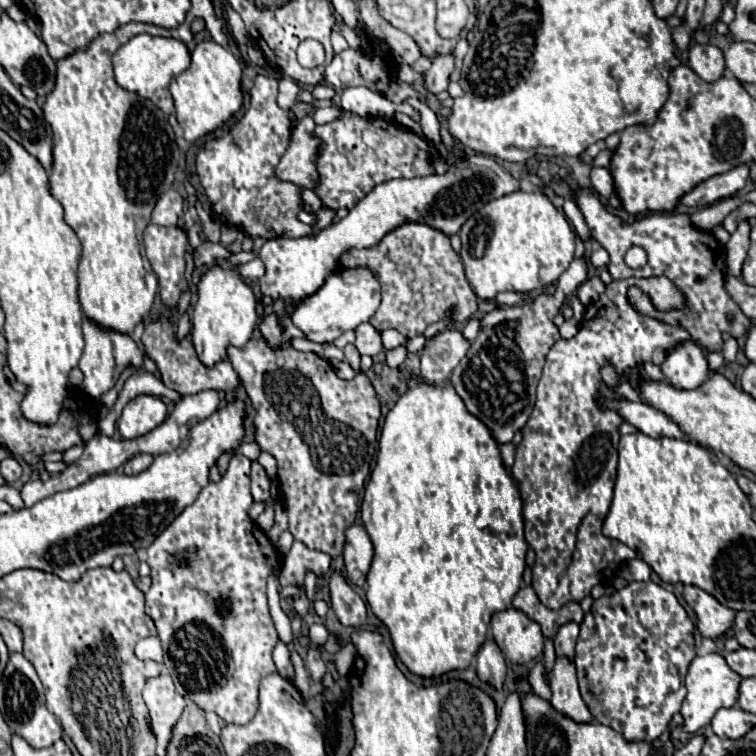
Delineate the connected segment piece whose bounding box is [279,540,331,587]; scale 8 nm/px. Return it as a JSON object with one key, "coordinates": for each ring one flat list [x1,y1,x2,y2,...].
{"coordinates":[[295,540,291,550,285,556,285,562,279,574,281,587,284,584,299,586,303,584,303,576,306,575,307,568,311,568,317,577,325,576,331,566,331,556,321,552,321,550,311,550,303,542]]}

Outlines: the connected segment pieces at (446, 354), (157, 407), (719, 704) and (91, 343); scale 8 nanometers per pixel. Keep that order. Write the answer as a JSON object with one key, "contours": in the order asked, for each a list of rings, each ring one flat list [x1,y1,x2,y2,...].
{"contours":[[[447,328,435,338,427,340,421,354,421,378,427,384,443,384,461,358,467,354,469,342,457,328]],[[137,396,125,408,117,428,125,440,145,436,167,418,167,406,157,396]],[[705,654,705,656,697,656,691,666,689,672,685,676,685,686,687,686,687,698,683,700,681,706,681,716,683,716,683,730,695,734,699,728,705,728,713,714,719,708,731,708,737,702,737,688,739,688,741,676,735,674,725,658,721,654]],[[83,318,83,334,85,334,85,350,79,360,79,368,83,370,85,380,81,384,81,392,87,398,97,402,107,390,111,390,115,386,115,382,125,366,131,364,131,366,139,368,143,364,143,352,133,342,131,336,125,336,125,334,119,334,113,330,103,330,103,328,95,326,93,322,89,322,87,318]]]}

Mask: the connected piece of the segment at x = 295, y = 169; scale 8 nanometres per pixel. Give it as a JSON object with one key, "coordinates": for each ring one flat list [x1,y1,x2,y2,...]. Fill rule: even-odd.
{"coordinates":[[305,116,293,130,291,144,283,154,283,158,279,160,279,164,275,166,275,176,295,186,313,188,317,182,315,156,319,144,321,142,313,136,313,118]]}

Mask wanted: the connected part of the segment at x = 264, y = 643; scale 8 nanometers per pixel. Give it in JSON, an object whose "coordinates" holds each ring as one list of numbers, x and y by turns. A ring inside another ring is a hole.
{"coordinates":[[235,454,229,462,229,468,227,472,221,476,219,482,209,482,197,496,197,500,187,506,157,538,155,542,147,548,147,564,151,566,151,588,149,592,145,594,145,610,147,614,153,618,155,626,157,626,157,636,163,644,163,662,169,670,169,676,173,678,175,682,175,688,181,696,185,698,191,698,201,710,211,710,215,712,219,718,223,718,225,722,229,724,247,724,255,712,257,712,257,688,259,688,259,680,271,672,275,672,275,664,271,660,271,652,273,652,273,646,277,644,279,636,275,632,275,626,273,626,273,620,269,616,269,606,267,606,267,594,265,594,265,582,267,582,267,576,273,568,281,568,281,558,279,558,279,552,277,548,269,542,269,538,251,522,249,518,249,508,253,504,253,498,251,498,251,492,249,492,249,486,251,486,251,478,249,478,249,472,251,472,251,460,241,456,241,454]]}

